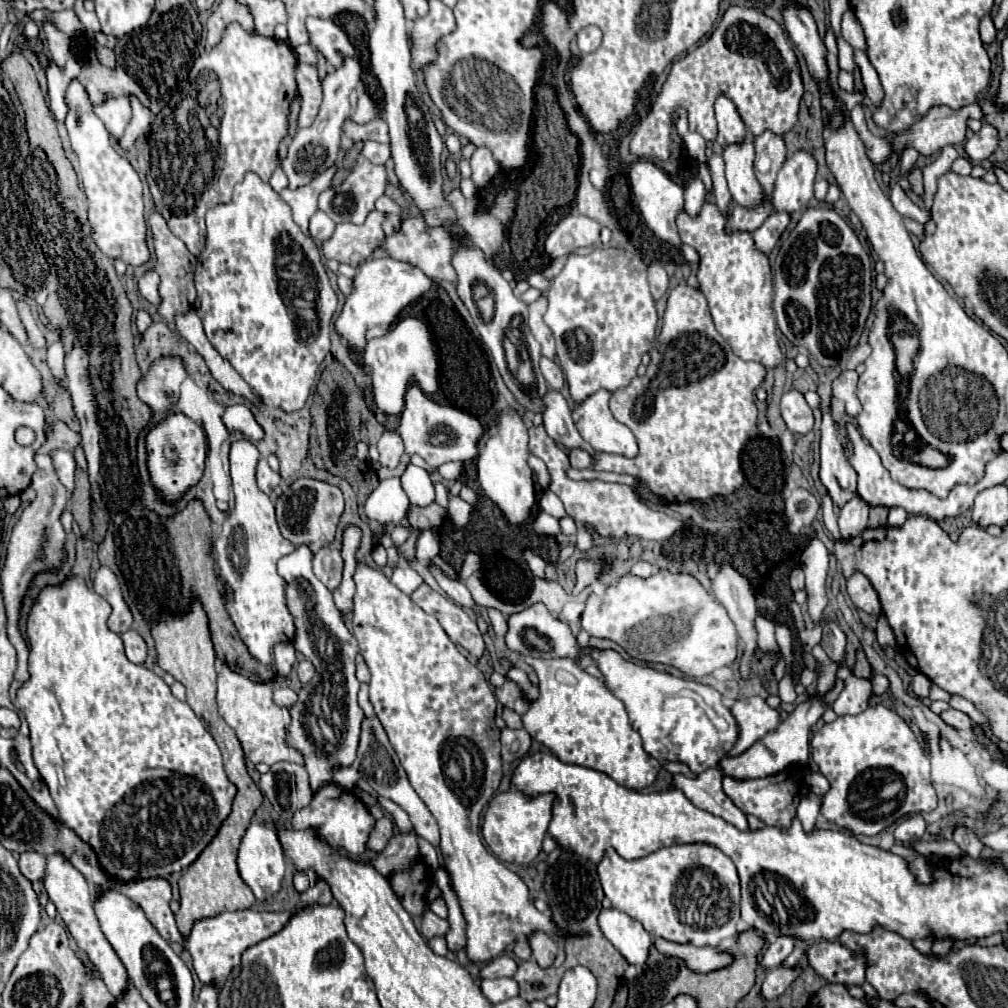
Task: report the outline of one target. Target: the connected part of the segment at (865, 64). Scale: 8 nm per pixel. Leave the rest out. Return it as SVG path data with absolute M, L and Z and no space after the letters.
M855 50L855 62L857 66L861 68L861 74L863 74L863 84L865 84L865 90L867 90L867 96L871 98L873 106L881 106L881 100L883 100L883 86L879 82L879 76L875 72L875 68L871 66L871 62L865 58L865 54L861 50Z

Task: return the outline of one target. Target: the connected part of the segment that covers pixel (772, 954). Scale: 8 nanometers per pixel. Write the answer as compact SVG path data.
M789 934L777 936L777 940L769 944L769 948L767 948L767 952L765 952L761 964L763 964L765 968L773 968L773 966L781 964L781 962L791 954L795 942L797 942L797 940L795 940L793 936L789 936Z

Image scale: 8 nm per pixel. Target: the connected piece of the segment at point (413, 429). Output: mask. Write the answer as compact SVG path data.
M411 384L405 394L405 410L401 412L399 434L405 442L405 458L409 454L419 454L427 464L441 466L449 460L471 460L477 456L477 442L483 434L481 422L455 408L455 406L441 406L429 400L417 384Z

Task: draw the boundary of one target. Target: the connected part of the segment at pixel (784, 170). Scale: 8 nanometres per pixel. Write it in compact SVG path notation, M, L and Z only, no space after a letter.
M799 150L787 158L777 175L771 194L775 210L787 210L789 214L805 208L813 198L813 184L817 174L817 160L813 152Z

